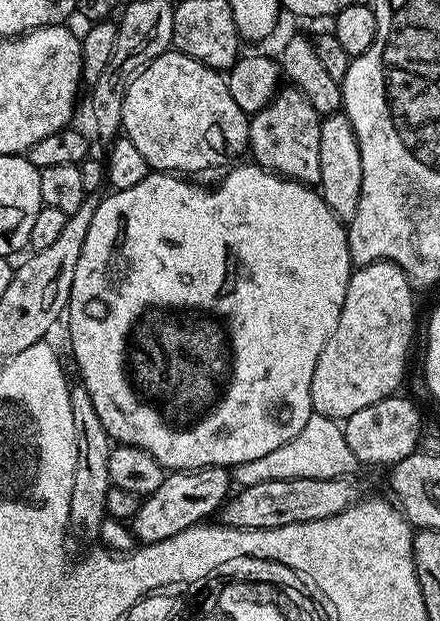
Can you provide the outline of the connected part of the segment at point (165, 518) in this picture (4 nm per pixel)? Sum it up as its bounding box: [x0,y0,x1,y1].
[133,467,231,545]

